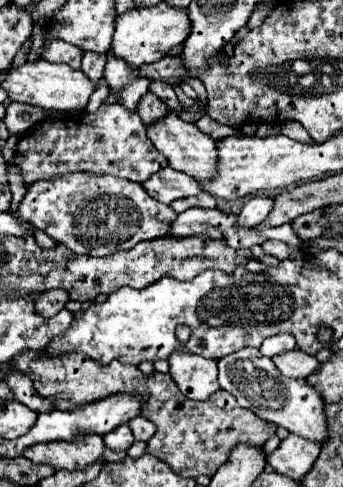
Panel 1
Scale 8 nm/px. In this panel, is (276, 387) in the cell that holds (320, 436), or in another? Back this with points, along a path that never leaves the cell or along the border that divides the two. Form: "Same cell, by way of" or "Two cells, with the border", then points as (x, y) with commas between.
Same cell, by way of (302, 410)

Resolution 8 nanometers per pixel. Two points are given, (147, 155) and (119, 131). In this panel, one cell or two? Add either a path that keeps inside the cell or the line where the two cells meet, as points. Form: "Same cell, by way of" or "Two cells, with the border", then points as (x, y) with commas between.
Same cell, by way of (127, 156)

